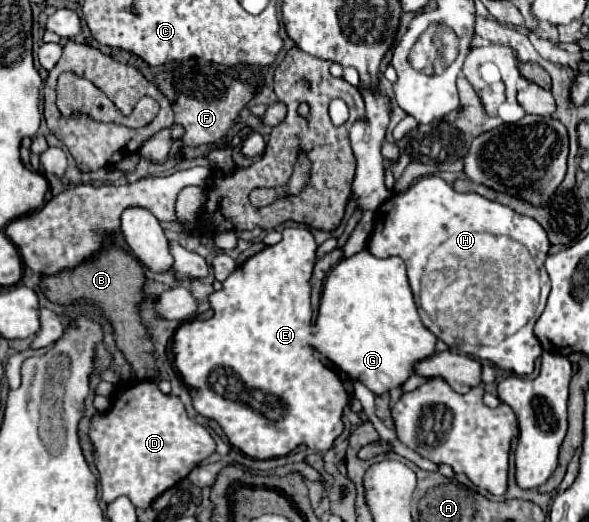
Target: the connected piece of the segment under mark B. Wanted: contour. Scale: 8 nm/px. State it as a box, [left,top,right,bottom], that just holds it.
[41,238,157,380]

